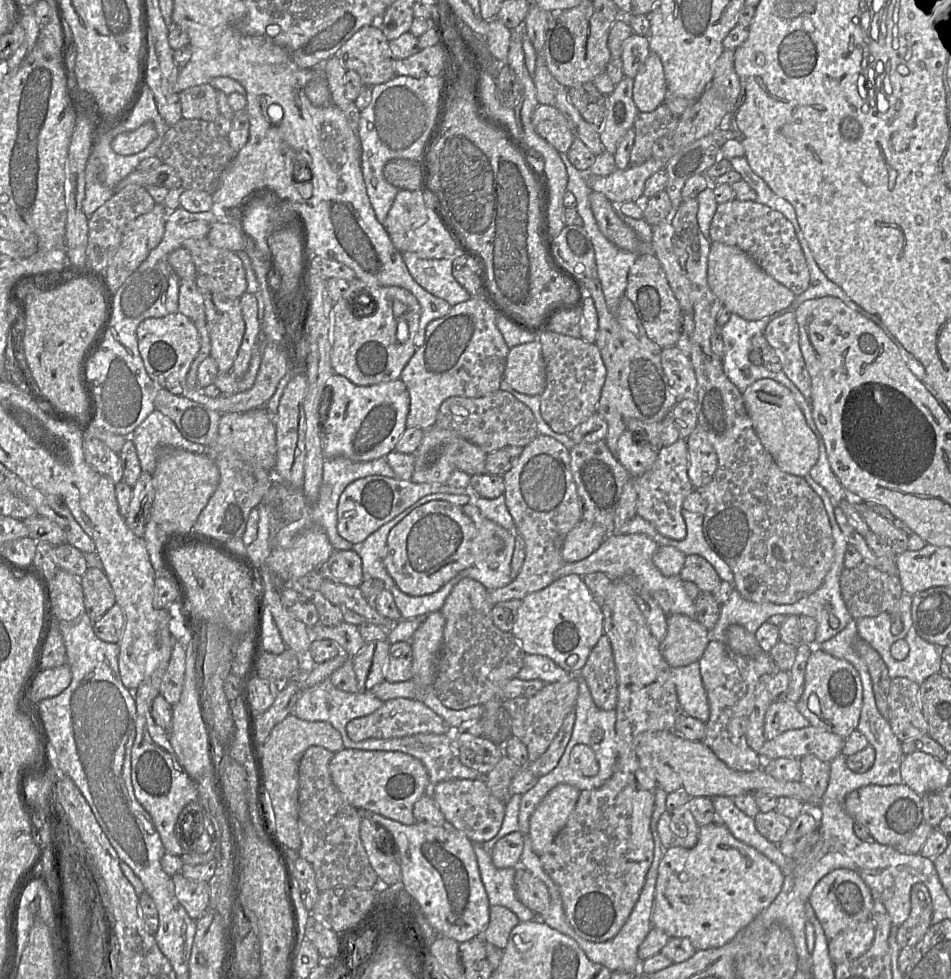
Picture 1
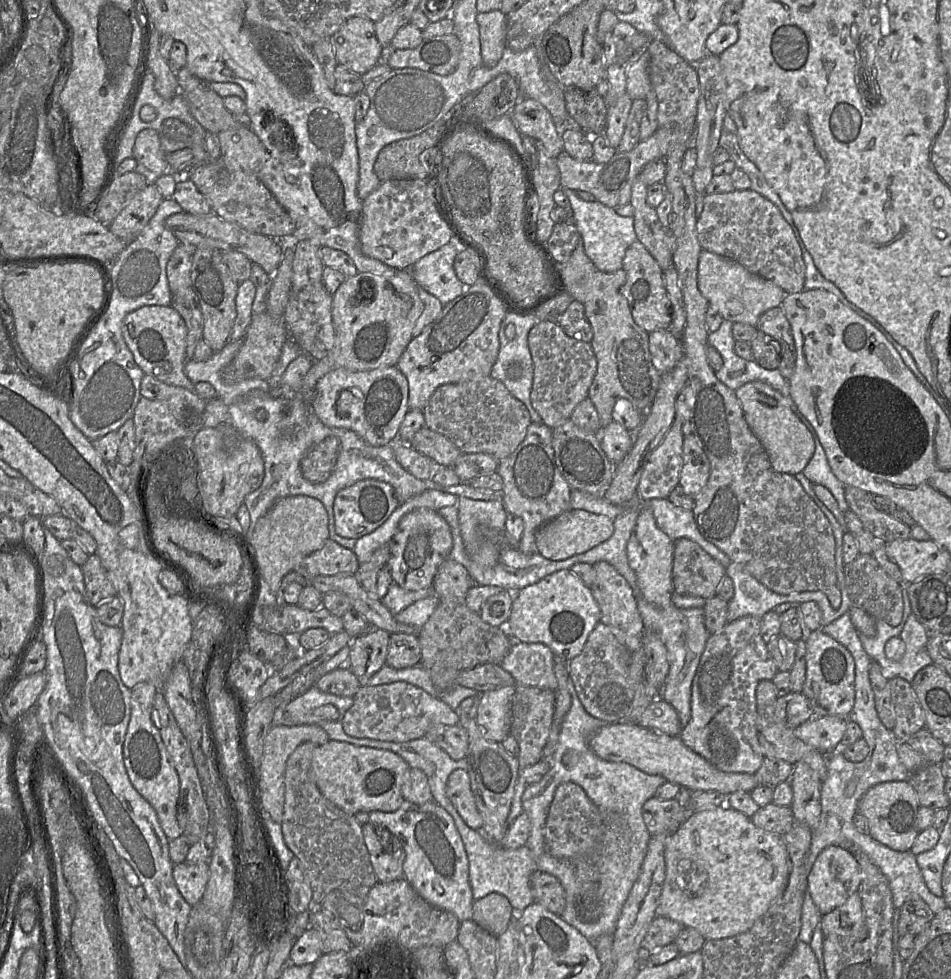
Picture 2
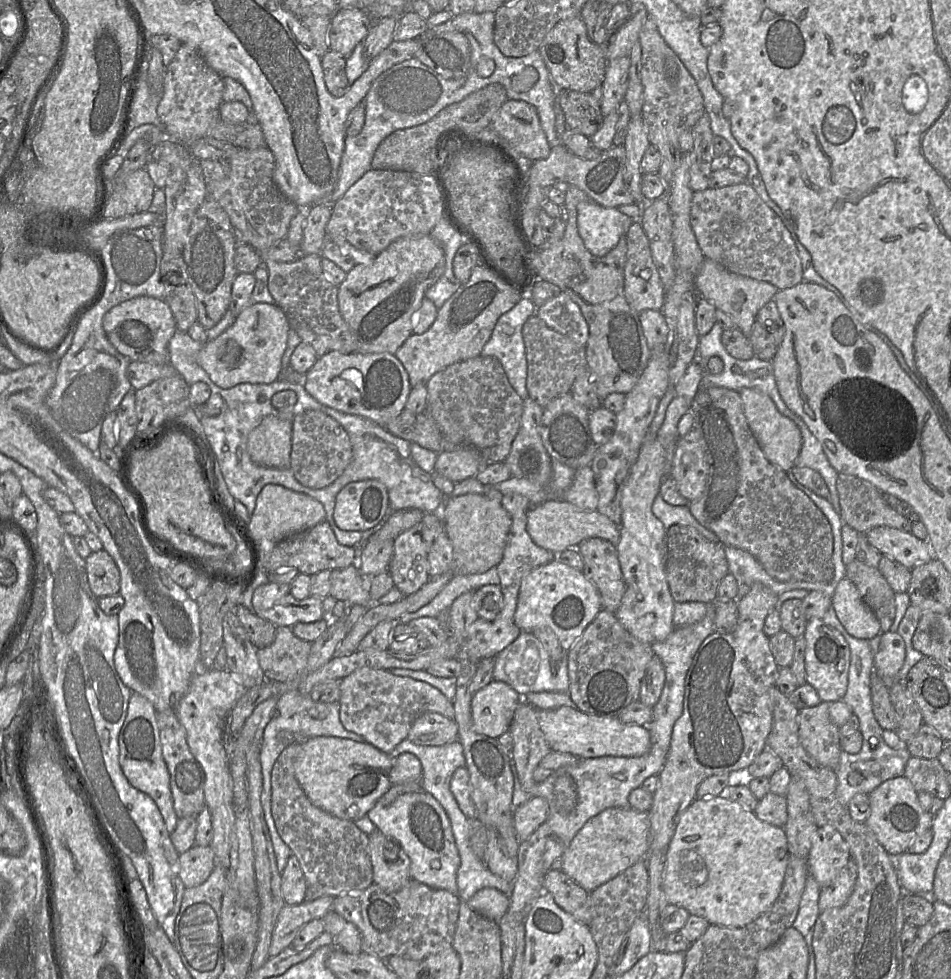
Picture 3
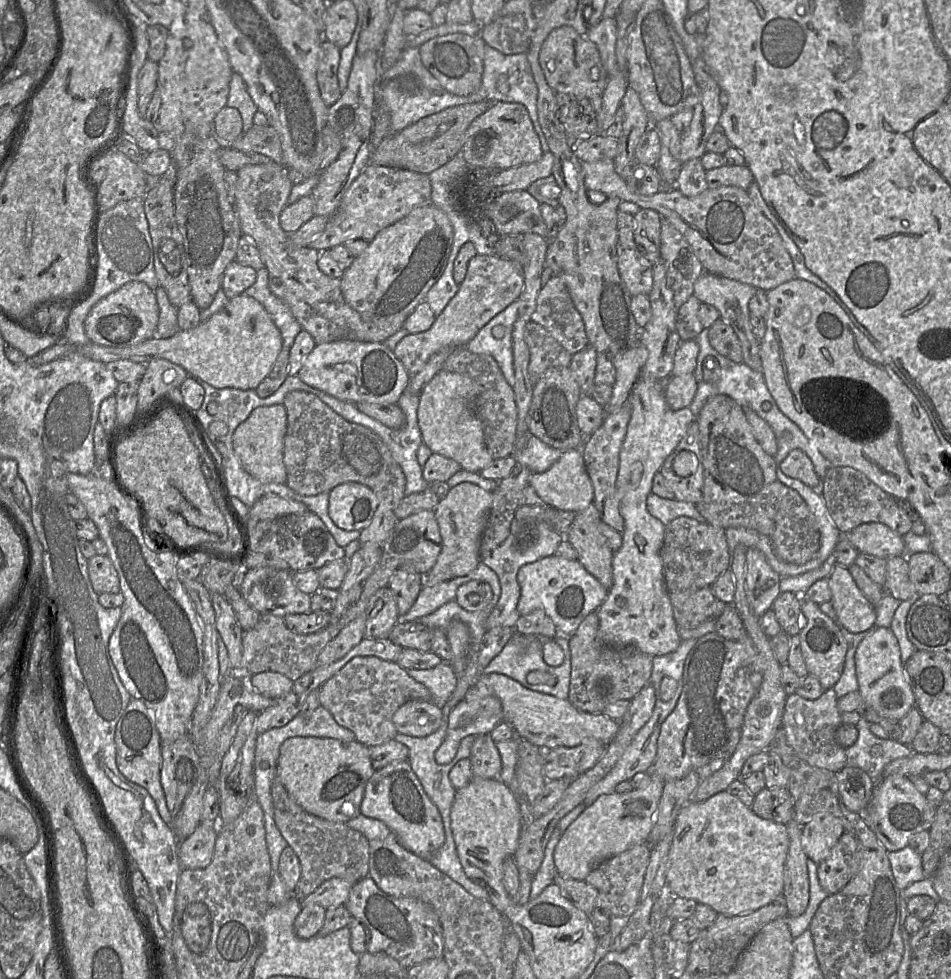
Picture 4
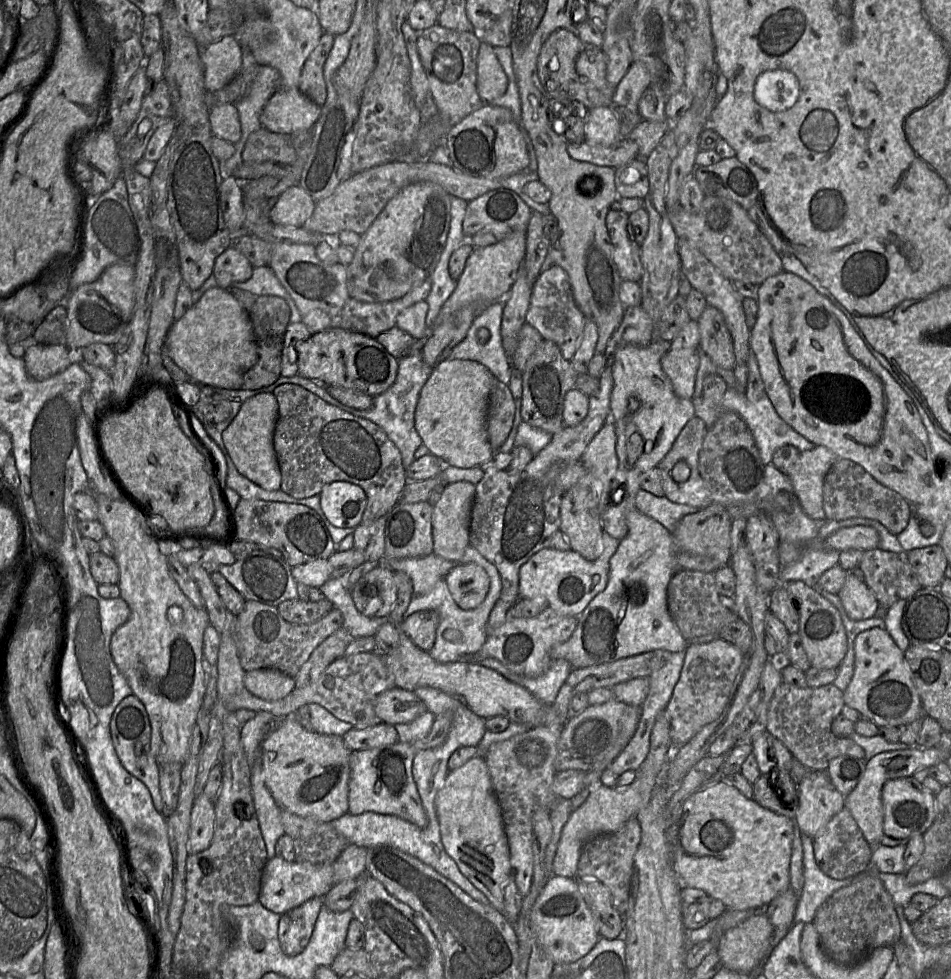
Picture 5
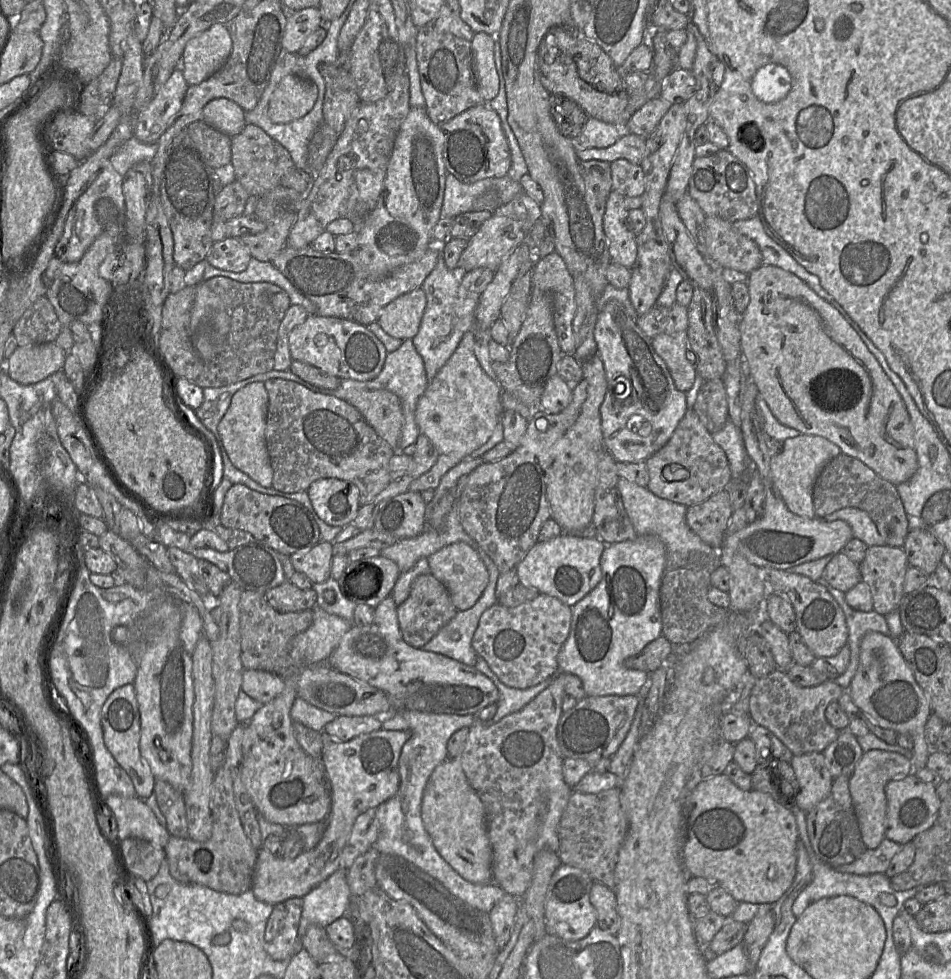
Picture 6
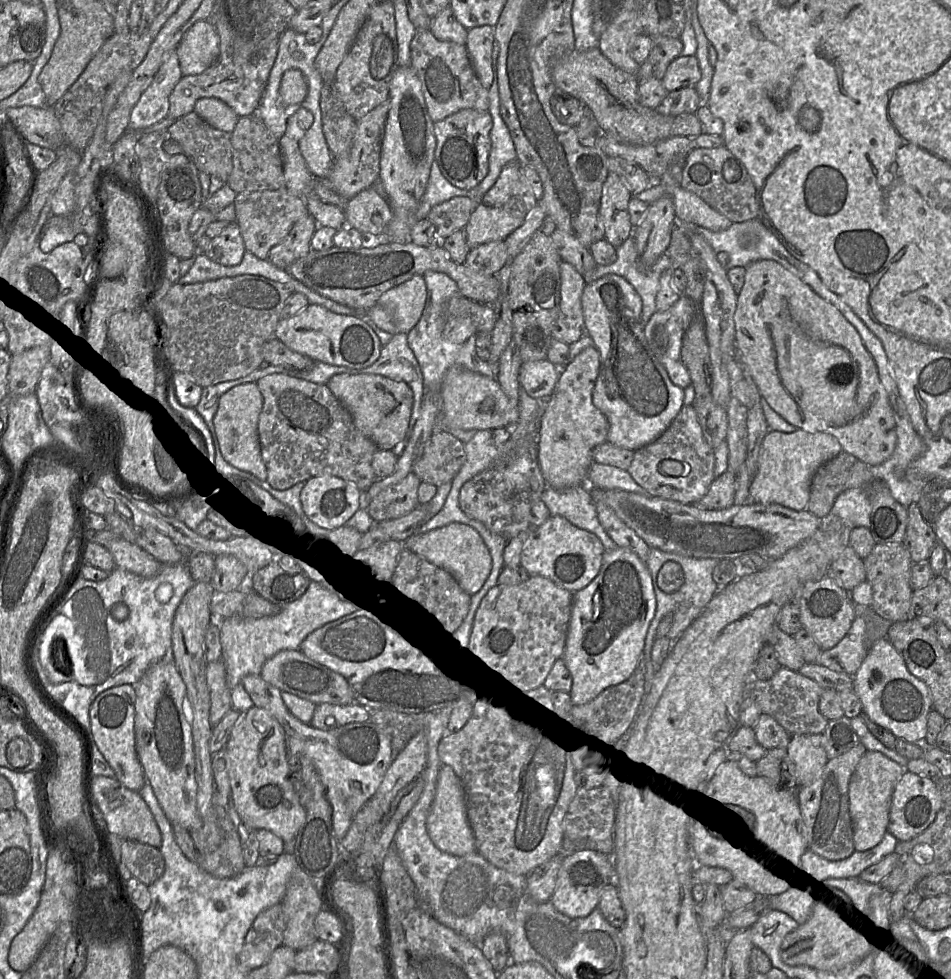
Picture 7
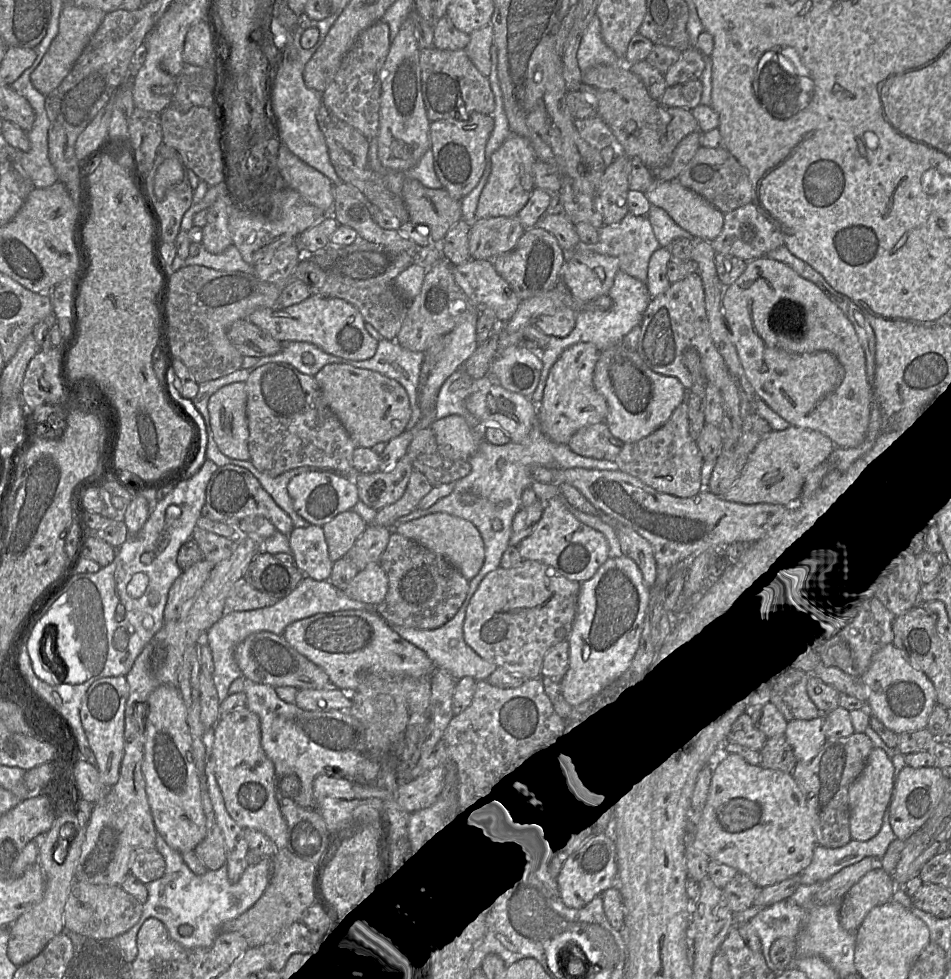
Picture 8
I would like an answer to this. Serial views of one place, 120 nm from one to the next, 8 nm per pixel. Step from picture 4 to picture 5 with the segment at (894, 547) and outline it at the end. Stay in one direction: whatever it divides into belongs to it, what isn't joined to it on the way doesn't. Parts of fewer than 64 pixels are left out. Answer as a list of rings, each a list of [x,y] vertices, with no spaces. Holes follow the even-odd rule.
[[[870,526],[841,528],[824,541],[824,547],[839,552],[848,549],[868,551],[878,548],[879,534]]]

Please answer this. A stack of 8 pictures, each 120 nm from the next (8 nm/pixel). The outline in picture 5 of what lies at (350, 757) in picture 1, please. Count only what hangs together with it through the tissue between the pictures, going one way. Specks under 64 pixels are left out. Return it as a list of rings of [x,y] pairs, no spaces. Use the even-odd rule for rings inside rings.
[[[296,713],[288,714],[279,721],[280,724],[264,738],[260,745],[263,779],[278,807],[320,822],[331,822],[347,814],[352,750],[345,745],[341,736],[307,731],[297,721]]]

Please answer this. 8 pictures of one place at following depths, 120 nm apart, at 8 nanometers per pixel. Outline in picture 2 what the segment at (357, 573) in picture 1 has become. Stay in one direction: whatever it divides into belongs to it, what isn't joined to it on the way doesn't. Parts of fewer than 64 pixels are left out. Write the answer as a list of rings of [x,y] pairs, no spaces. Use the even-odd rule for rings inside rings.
[[[327,539],[324,546],[306,556],[295,571],[307,579],[340,573],[356,574],[360,564],[354,551]]]

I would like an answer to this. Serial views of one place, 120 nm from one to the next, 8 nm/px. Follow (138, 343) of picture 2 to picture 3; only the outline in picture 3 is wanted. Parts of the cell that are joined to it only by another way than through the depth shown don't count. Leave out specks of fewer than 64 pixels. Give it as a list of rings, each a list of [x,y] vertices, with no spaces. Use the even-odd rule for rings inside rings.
[[[140,296],[110,309],[103,318],[103,329],[116,350],[131,362],[169,364],[169,342],[177,330],[169,305],[160,299]]]

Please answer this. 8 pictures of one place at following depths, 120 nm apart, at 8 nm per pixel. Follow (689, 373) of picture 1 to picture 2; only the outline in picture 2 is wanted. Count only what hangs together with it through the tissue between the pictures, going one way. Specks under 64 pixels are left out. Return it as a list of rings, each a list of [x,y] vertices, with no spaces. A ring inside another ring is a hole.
[[[656,330],[648,335],[649,351],[657,371],[663,374],[673,369],[684,357],[681,341],[670,330]]]

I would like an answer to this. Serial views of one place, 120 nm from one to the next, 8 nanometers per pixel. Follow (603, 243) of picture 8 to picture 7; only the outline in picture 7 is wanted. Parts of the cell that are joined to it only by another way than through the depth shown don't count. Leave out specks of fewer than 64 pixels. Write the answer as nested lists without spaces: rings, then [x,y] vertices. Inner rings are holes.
[[[633,234],[616,248],[617,259],[609,265],[596,265],[584,279],[594,281],[607,274],[618,274],[627,279],[640,295],[642,313],[640,323],[645,326],[650,317],[659,311],[656,308],[656,296],[660,287],[660,276],[666,270],[676,267],[667,254],[663,254],[650,268],[641,266],[636,241]]]

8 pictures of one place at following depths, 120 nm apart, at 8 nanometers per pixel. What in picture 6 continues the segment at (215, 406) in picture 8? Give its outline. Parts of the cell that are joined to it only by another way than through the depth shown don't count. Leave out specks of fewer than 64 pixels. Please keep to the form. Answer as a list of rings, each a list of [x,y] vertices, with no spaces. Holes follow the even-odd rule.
[[[253,382],[239,389],[218,424],[218,432],[232,464],[263,487],[271,488],[273,469],[267,451],[265,430],[268,393],[263,382]]]

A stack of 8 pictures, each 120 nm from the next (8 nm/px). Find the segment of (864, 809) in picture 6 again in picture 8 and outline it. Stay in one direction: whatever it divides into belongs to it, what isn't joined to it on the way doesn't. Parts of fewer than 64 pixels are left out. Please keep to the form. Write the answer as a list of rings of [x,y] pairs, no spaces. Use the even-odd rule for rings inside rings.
[[[873,747],[861,774],[848,790],[849,822],[852,839],[867,841],[879,832],[884,814],[891,801],[895,779],[895,769],[890,757],[882,749]]]

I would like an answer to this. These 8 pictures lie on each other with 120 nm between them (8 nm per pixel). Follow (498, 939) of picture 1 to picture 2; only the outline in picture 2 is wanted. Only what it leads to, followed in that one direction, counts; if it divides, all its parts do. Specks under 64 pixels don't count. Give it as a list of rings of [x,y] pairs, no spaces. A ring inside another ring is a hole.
[[[492,892],[473,902],[473,920],[496,937],[503,934],[513,916],[513,907],[502,894]]]

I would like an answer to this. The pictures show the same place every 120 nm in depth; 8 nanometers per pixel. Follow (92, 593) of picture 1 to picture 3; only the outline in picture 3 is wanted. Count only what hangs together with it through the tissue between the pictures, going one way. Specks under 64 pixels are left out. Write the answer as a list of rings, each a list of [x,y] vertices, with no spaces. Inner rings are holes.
[[[105,550],[92,552],[85,563],[88,584],[97,599],[119,594],[120,573]]]

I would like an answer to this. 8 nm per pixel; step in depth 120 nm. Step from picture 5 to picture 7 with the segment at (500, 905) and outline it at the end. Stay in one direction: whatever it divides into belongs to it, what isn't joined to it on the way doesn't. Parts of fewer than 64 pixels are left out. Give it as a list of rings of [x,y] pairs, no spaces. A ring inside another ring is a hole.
[[[440,765],[435,797],[426,819],[426,829],[433,844],[443,852],[462,857],[477,851],[474,833],[467,818],[466,793],[451,766]]]

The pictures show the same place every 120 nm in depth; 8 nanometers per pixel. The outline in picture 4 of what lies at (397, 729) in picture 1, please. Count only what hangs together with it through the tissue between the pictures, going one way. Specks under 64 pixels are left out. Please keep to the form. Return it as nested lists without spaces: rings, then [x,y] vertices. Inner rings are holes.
[[[375,656],[354,657],[318,691],[320,705],[333,715],[339,725],[354,732],[358,742],[369,747],[395,739],[398,731],[393,715],[404,703],[410,700],[433,702],[430,691],[413,679],[406,669],[397,662]]]

